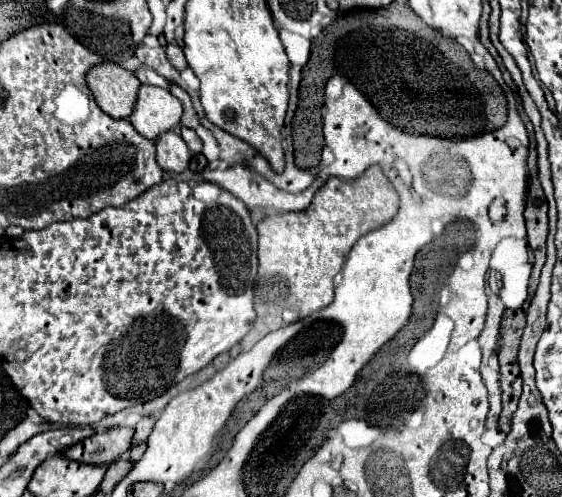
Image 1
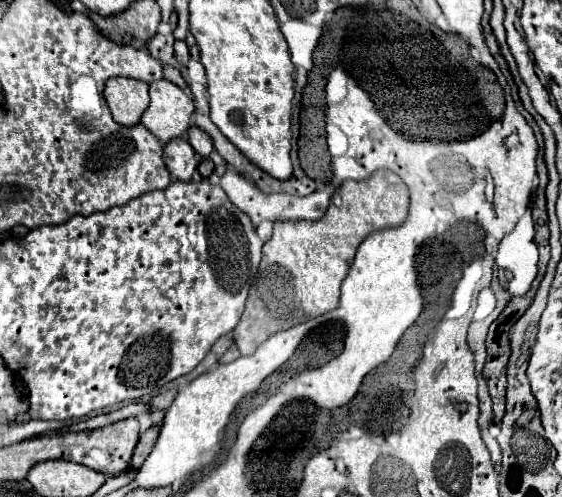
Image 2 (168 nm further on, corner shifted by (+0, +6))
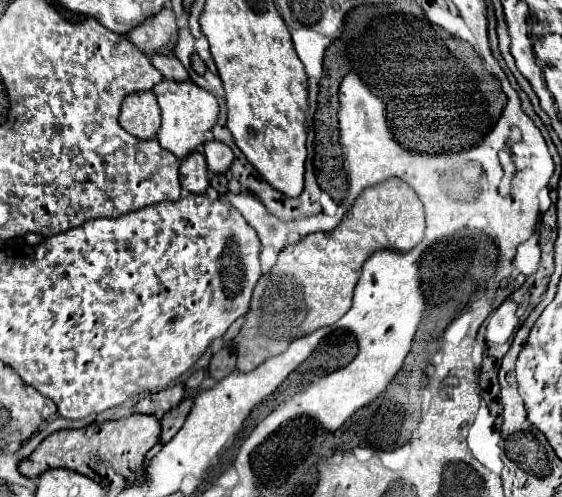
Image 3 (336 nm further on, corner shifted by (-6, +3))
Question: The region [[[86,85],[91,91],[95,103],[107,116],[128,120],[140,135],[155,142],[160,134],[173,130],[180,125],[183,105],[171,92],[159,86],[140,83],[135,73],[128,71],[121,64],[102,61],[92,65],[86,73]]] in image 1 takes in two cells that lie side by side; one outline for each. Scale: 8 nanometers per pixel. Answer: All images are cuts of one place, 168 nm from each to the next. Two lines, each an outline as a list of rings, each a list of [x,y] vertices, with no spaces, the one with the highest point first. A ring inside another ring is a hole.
[[[102,61],[86,73],[86,85],[107,116],[128,120],[137,100],[140,79],[121,64]]]
[[[141,84],[128,121],[137,133],[155,142],[158,135],[180,125],[182,114],[183,105],[167,89]]]

